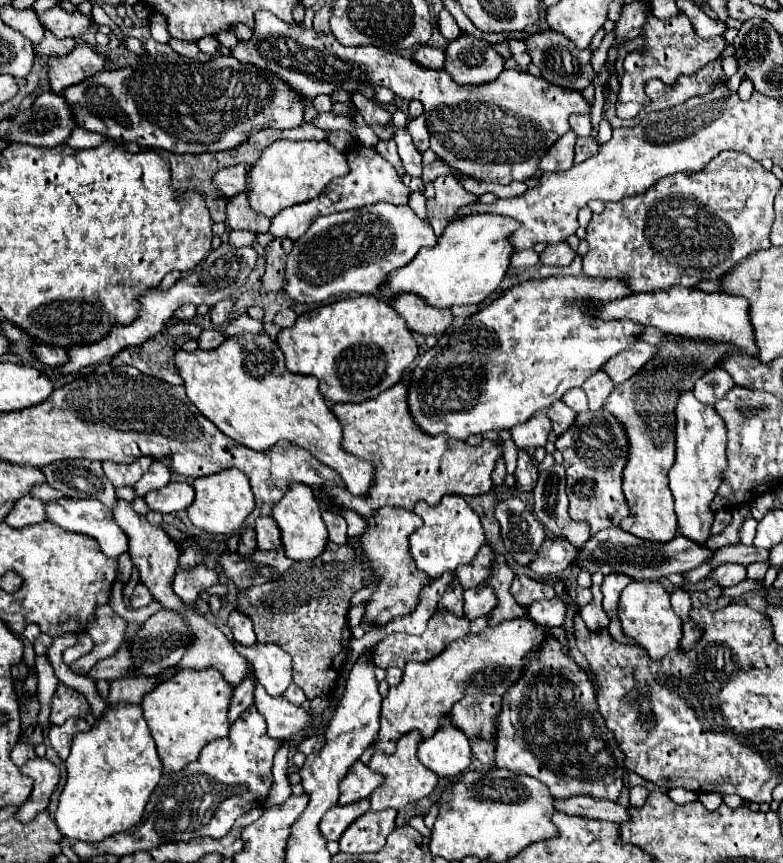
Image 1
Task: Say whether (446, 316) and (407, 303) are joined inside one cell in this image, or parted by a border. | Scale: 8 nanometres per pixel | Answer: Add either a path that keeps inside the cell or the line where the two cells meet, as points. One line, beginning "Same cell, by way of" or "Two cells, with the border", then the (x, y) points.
Same cell, by way of (426, 315)

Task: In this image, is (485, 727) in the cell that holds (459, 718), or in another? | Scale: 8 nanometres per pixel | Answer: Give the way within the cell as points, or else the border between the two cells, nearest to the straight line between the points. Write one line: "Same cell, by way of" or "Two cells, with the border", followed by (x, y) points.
Same cell, by way of (478, 721), (486, 725)

